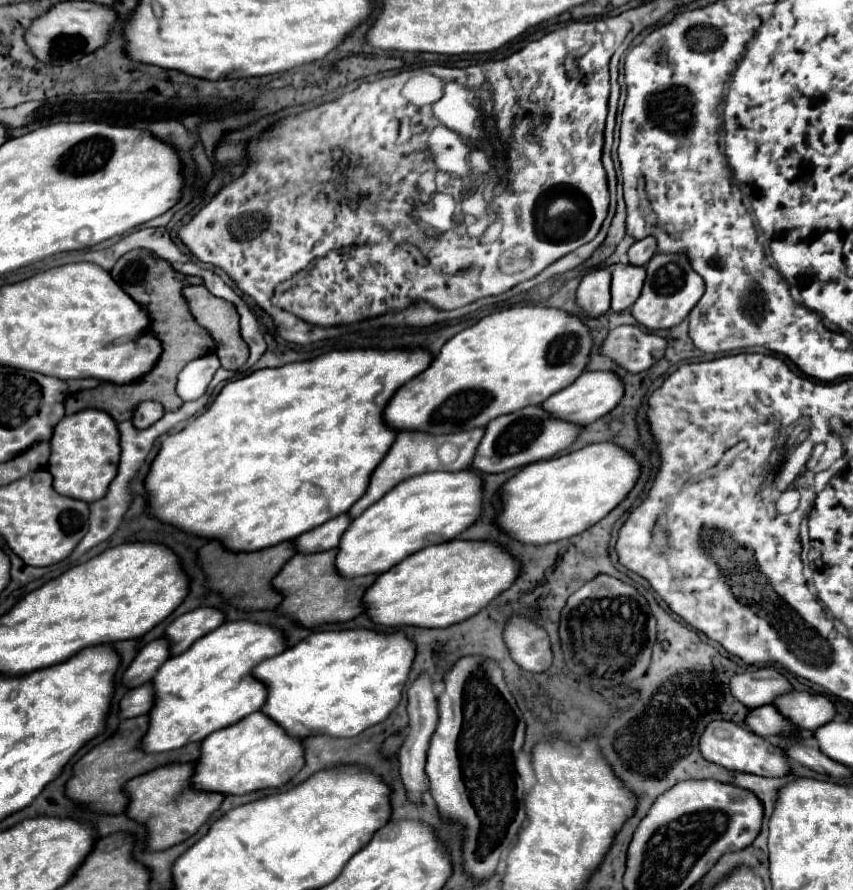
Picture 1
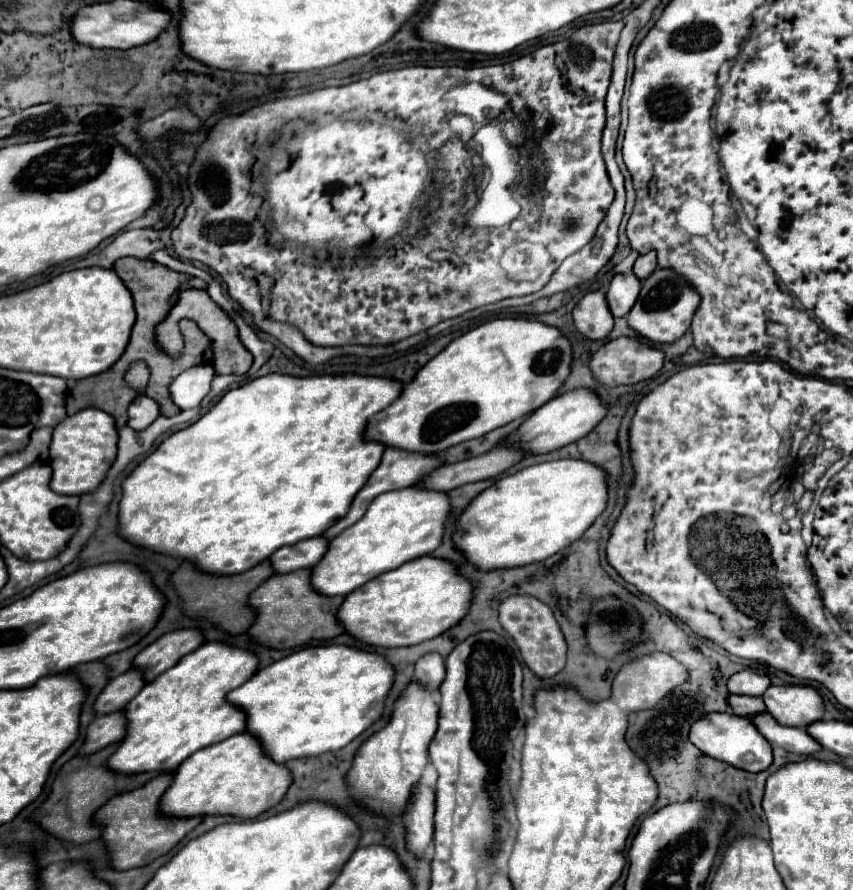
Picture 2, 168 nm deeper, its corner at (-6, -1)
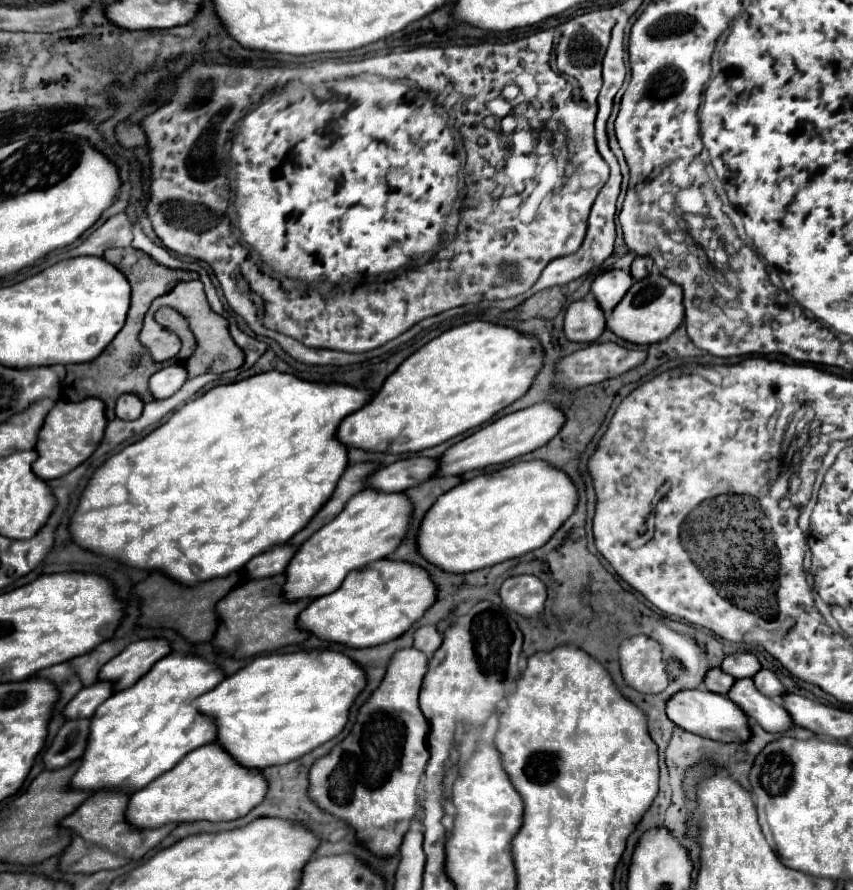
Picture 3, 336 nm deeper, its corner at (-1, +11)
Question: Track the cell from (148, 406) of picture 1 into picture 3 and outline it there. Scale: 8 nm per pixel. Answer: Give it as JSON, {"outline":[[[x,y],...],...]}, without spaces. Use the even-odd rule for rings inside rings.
{"outline":[[[122,394],[116,402],[116,416],[122,420],[136,420],[144,410],[144,402],[136,394]]]}

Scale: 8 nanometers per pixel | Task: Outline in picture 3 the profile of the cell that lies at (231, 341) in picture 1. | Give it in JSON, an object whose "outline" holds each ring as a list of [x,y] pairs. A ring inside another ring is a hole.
{"outline":[[[192,280],[192,282],[180,282],[176,284],[168,294],[156,298],[144,318],[144,328],[140,332],[140,342],[144,346],[150,346],[150,332],[156,332],[156,326],[160,326],[156,320],[154,320],[154,312],[162,306],[170,306],[170,308],[176,308],[190,324],[190,330],[194,332],[196,336],[196,350],[194,354],[186,360],[186,370],[188,370],[188,376],[194,378],[194,376],[200,376],[200,374],[206,374],[206,372],[216,372],[216,374],[222,374],[226,370],[234,370],[234,368],[240,368],[242,362],[244,362],[244,352],[240,346],[234,344],[234,340],[230,338],[228,334],[228,322],[218,316],[214,310],[210,310],[210,304],[204,296],[204,286],[200,280]],[[182,290],[184,290],[184,296],[182,298]]]}

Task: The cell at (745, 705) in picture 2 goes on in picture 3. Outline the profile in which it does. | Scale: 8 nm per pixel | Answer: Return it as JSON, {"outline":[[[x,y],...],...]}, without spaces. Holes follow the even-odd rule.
{"outline":[[[712,668],[708,670],[706,678],[704,678],[704,684],[710,692],[716,692],[716,694],[728,694],[730,688],[734,686],[734,678],[730,678],[730,674],[724,674],[720,668]]]}

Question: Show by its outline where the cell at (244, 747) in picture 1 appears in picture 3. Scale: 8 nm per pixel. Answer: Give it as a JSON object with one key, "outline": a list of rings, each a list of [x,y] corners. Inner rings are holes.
{"outline":[[[210,742],[192,750],[172,770],[134,792],[128,802],[126,818],[138,828],[160,828],[166,822],[234,820],[258,806],[266,790],[268,782],[260,770],[238,764],[218,742]]]}

